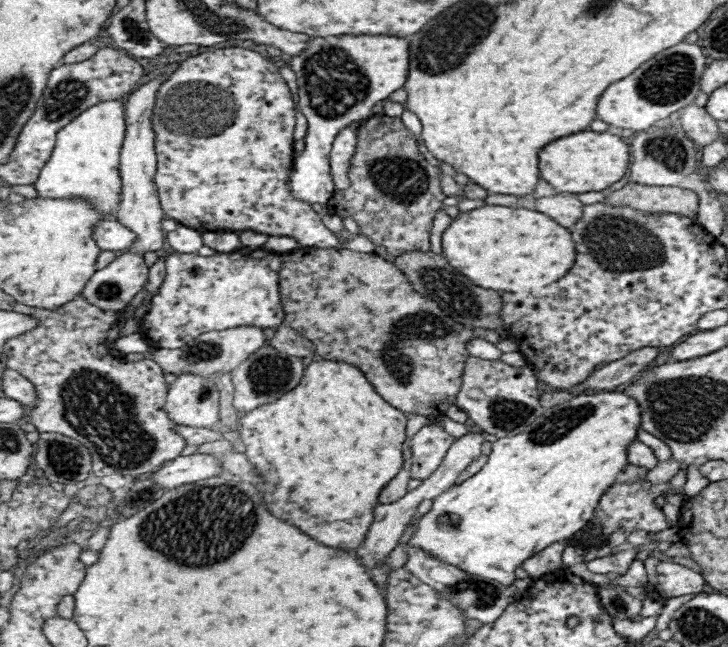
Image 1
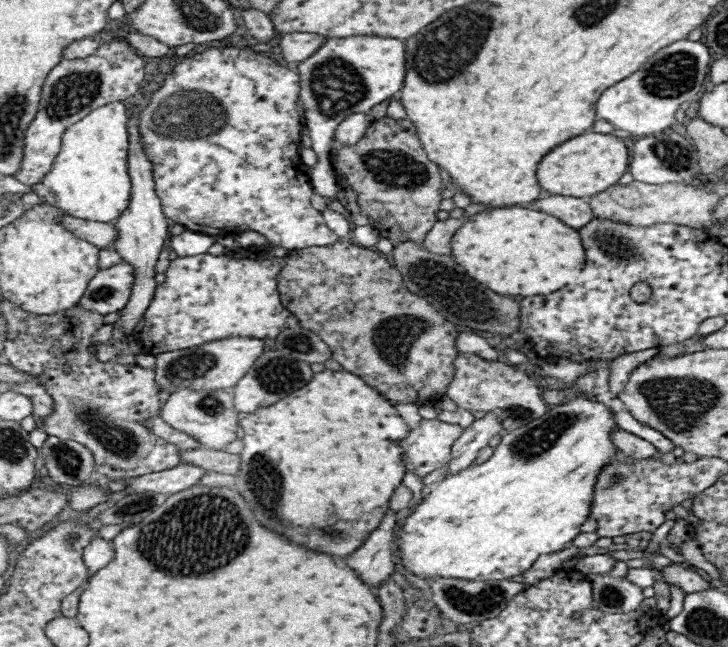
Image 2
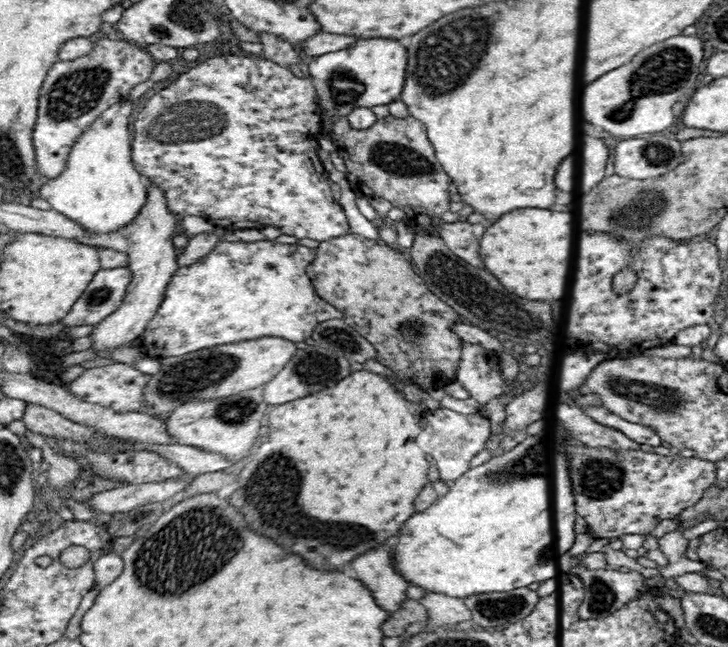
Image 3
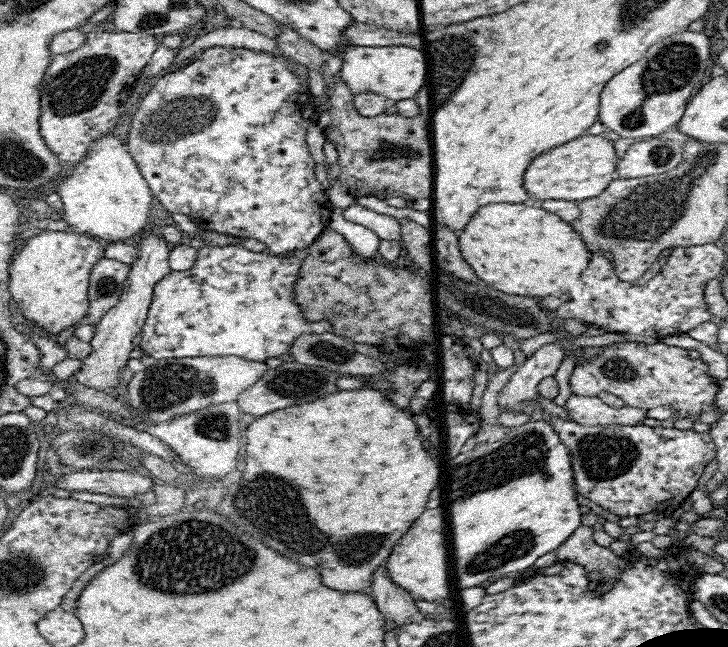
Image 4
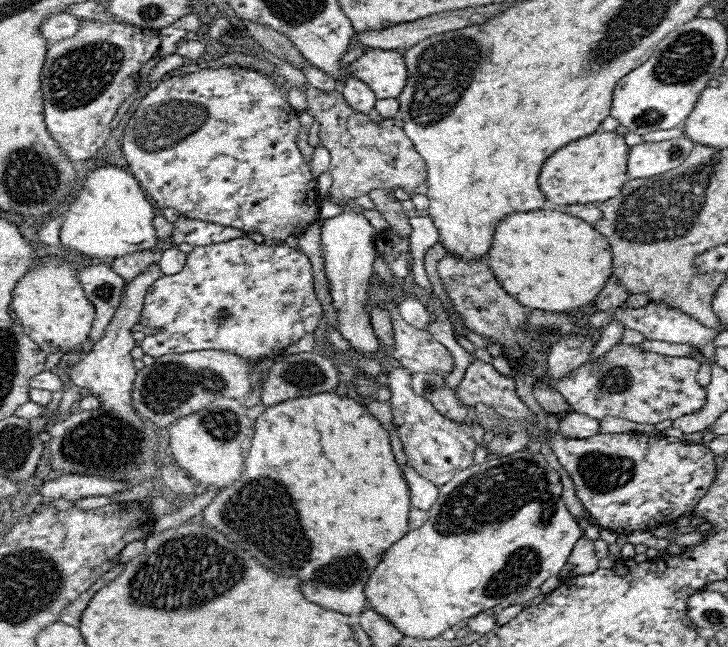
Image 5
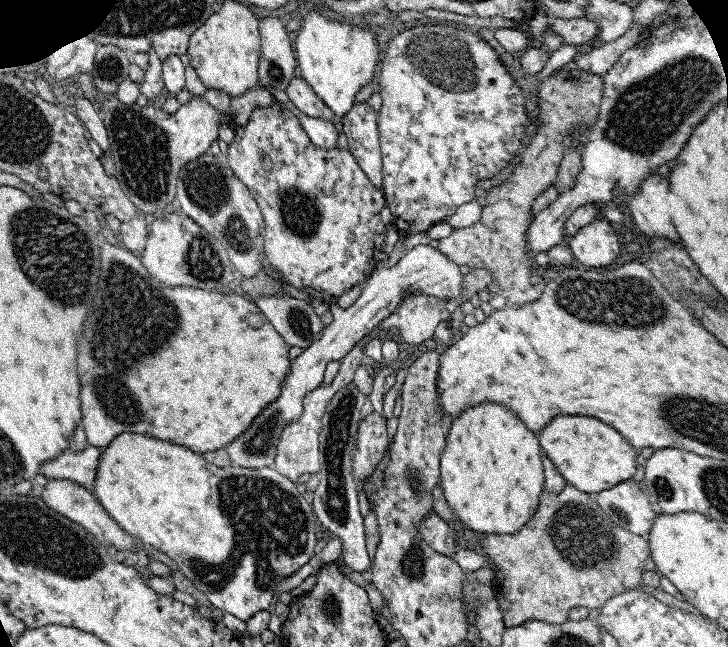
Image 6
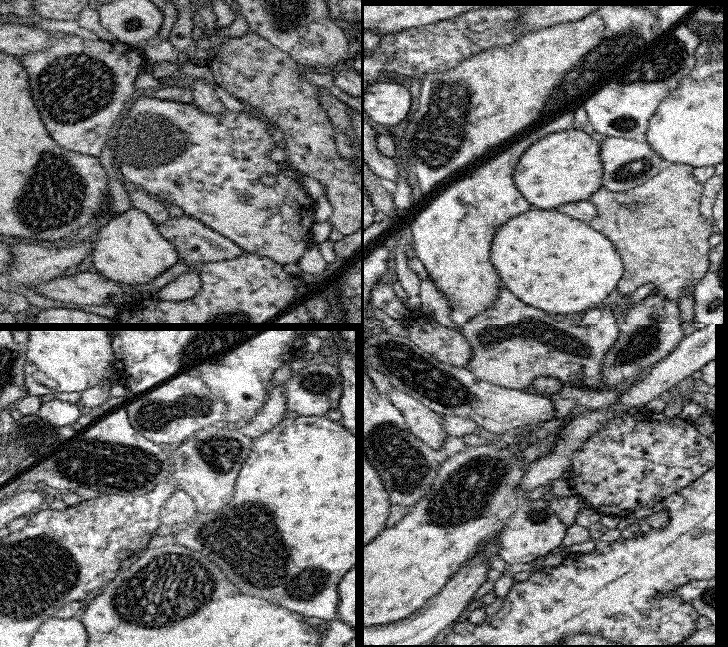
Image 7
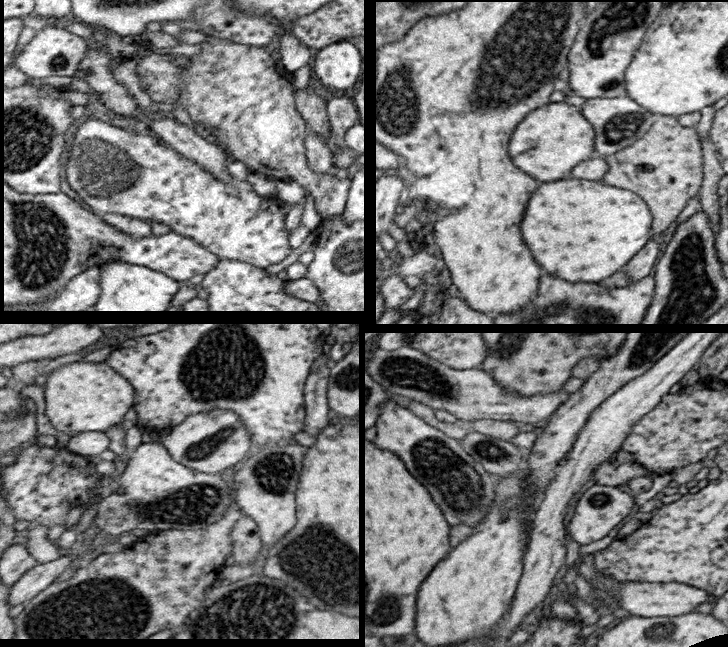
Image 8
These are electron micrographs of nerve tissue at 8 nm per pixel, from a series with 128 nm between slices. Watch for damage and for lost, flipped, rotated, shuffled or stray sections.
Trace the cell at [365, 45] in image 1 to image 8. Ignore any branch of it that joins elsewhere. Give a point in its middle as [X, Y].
[339, 66]

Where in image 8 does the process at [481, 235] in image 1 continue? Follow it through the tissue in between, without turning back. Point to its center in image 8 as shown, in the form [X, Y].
[582, 228]

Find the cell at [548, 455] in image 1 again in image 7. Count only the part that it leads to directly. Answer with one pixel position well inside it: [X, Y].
[477, 497]

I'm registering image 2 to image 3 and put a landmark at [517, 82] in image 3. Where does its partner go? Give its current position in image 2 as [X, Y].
[504, 85]

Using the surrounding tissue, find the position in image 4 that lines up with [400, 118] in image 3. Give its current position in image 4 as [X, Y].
[413, 116]

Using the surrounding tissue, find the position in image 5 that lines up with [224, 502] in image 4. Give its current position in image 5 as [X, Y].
[222, 499]

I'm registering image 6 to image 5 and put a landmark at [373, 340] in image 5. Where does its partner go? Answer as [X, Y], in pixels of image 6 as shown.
[352, 346]

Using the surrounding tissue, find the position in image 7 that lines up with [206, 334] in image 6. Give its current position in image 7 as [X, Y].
[282, 474]

